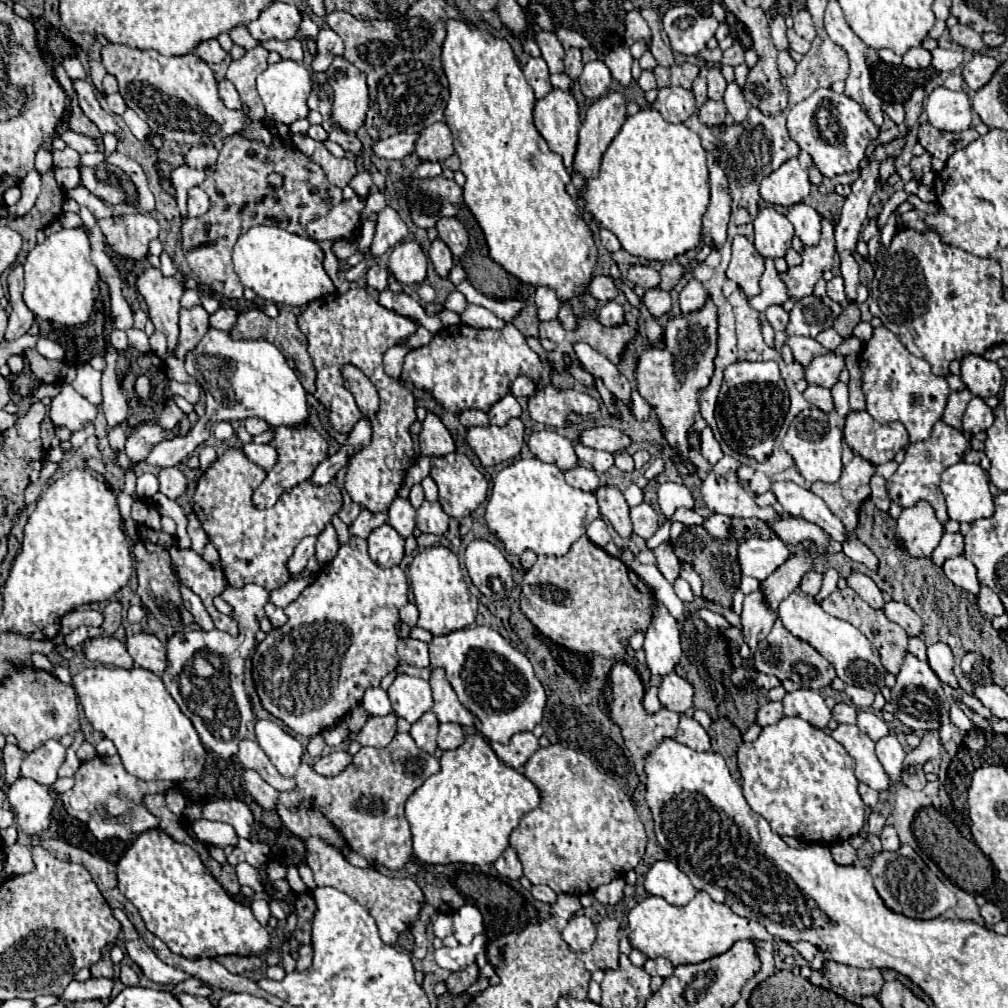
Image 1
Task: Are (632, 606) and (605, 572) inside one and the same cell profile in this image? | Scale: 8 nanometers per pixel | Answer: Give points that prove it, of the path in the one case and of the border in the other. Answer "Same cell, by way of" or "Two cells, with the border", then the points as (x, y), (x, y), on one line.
Same cell, by way of (619, 591)

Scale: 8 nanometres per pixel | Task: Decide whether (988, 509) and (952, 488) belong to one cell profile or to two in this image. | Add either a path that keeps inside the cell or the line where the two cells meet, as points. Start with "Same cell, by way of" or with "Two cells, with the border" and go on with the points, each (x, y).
Same cell, by way of (953, 492)

